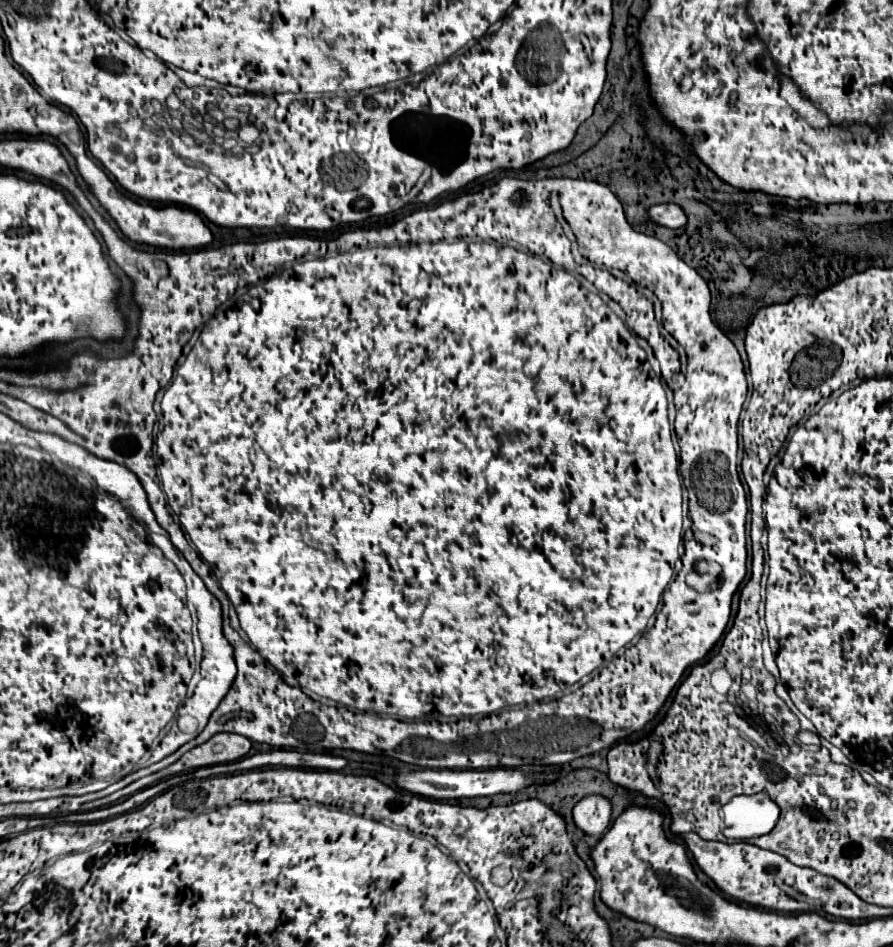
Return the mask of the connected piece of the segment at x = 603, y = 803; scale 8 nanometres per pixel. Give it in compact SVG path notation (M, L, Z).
M604 796L582 798L574 806L574 822L586 834L604 834L610 826L610 802Z

